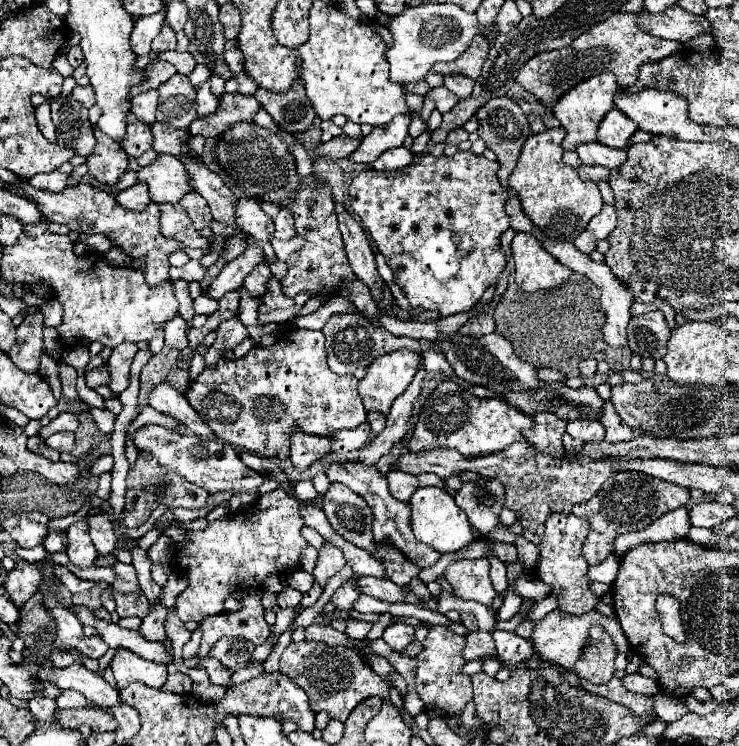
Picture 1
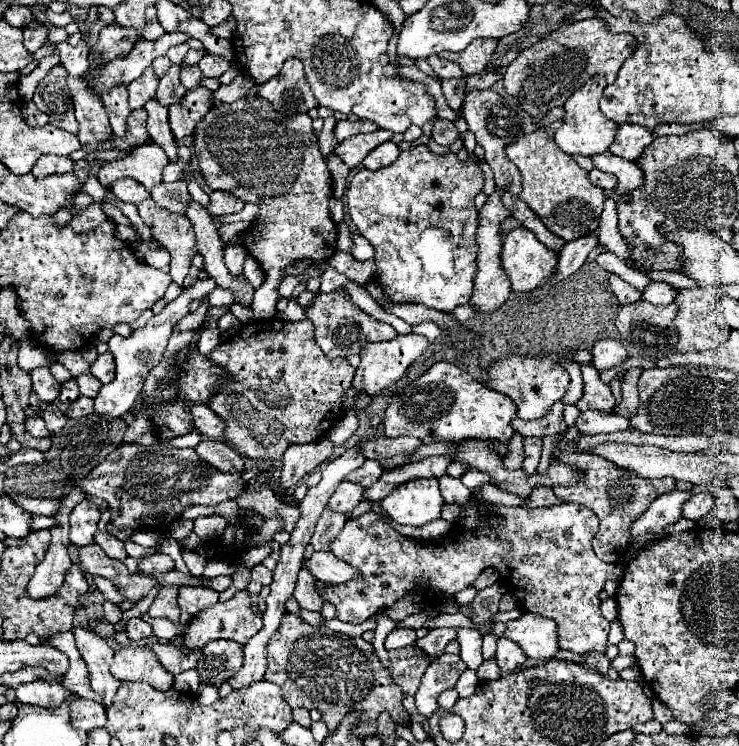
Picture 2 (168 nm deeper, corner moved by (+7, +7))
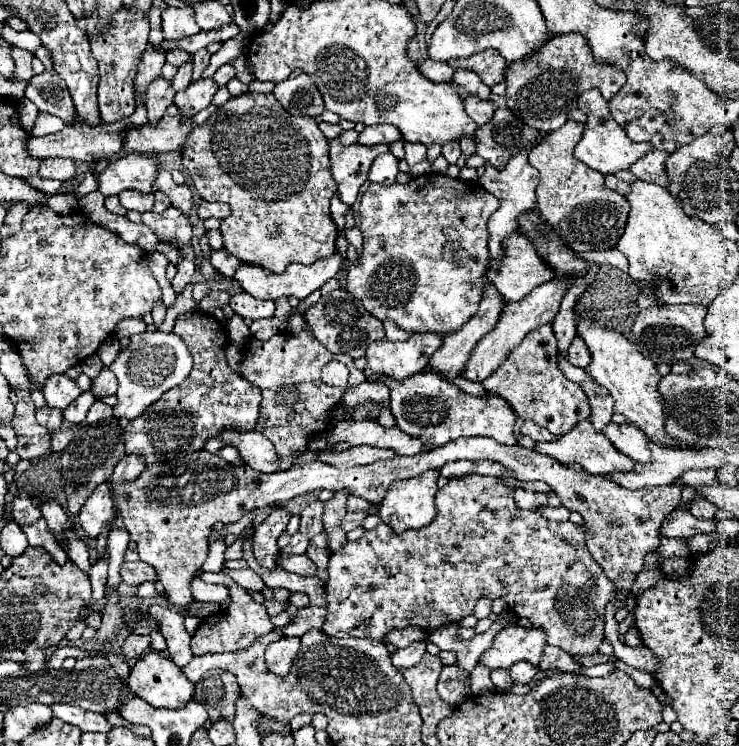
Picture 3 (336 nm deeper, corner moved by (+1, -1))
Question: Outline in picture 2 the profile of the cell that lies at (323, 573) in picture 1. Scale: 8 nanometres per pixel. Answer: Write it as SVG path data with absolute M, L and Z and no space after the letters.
M325 508L325 512L321 514L317 526L315 526L315 534L311 538L311 544L315 550L329 550L331 542L335 540L335 536L343 530L347 522L347 516L333 512L329 508Z

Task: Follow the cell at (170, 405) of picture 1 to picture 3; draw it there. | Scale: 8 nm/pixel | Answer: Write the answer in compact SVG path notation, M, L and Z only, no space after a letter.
M221 432L217 436L227 446L239 450L243 462L257 472L275 472L279 470L279 460L273 444L263 438L259 432Z

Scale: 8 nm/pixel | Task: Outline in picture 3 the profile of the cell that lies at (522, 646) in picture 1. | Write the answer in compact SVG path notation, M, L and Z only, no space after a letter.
M519 662L519 664L513 664L509 668L509 674L511 674L511 680L515 684L529 684L533 680L533 676L537 674L537 668L533 664L527 664L527 662Z

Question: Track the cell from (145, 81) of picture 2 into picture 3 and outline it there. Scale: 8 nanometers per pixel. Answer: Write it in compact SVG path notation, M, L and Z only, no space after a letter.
M147 46L147 50L141 56L139 68L137 68L137 78L135 78L135 100L145 102L147 98L147 88L151 80L161 76L161 68L165 64L165 54L157 50L157 46Z

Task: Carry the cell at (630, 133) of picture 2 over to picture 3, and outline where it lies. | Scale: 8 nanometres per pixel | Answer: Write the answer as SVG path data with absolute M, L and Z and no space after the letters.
M653 148L651 152L647 152L647 156L641 156L637 160L637 164L633 164L629 168L629 172L633 176L637 176L639 180L665 186L669 182L667 174L665 174L665 160L667 160L667 156L669 156L667 152L661 152L661 150Z

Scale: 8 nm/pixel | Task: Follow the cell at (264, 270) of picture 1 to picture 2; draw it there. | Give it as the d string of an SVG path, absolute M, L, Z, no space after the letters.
M225 244L225 248L223 248L223 262L225 262L225 266L229 268L229 272L231 274L241 274L243 272L243 260L245 260L245 248L243 246L239 246L239 244Z

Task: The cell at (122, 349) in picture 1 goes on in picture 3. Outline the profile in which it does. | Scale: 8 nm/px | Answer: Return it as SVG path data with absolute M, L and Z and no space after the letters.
M103 366L101 374L95 378L91 392L95 394L95 398L109 396L109 394L115 394L117 392L117 378L115 378L115 374L107 366Z

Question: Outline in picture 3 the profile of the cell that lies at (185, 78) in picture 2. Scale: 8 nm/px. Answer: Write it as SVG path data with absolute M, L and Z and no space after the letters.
M199 50L193 56L193 82L203 78L203 70L209 66L209 52L207 50Z

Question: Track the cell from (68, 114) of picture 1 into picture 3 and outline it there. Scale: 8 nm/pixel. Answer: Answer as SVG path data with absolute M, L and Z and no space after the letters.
M45 70L43 74L33 76L25 90L25 98L29 98L39 108L39 112L59 116L65 126L75 124L75 108L71 94L67 90L67 84L63 84L55 70Z

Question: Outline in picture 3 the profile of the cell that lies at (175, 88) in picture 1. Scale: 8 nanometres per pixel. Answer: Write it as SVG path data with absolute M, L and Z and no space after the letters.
M191 62L183 64L183 66L179 68L179 72L175 74L175 78L171 80L171 86L173 86L173 92L175 92L175 94L185 92L185 88L191 84L191 68L193 68Z

